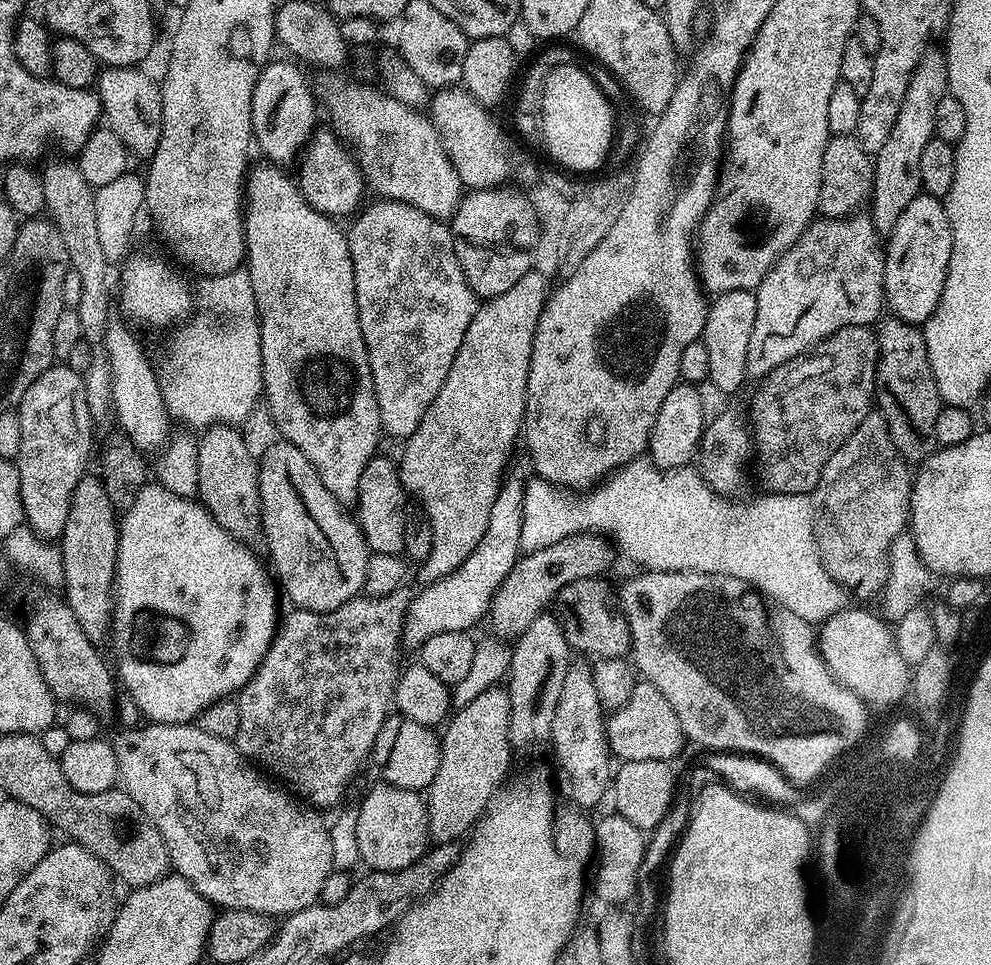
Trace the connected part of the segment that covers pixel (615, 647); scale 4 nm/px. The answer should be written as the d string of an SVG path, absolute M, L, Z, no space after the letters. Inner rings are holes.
M595 576L594 578L582 578L575 580L565 586L558 593L558 605L560 604L560 612L558 611L558 619L564 626L566 634L566 642L569 649L585 652L591 658L625 658L632 651L632 635L630 634L630 626L628 620L624 617L624 612L620 608L620 602L614 588L607 584L607 579Z

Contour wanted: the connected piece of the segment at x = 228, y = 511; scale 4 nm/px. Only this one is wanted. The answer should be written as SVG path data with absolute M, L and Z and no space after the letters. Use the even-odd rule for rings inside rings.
M216 424L205 429L199 437L198 482L199 501L208 512L236 540L241 540L249 548L256 550L265 543L262 514L260 513L260 491L258 478L260 466L246 448L244 433L239 427L230 424Z

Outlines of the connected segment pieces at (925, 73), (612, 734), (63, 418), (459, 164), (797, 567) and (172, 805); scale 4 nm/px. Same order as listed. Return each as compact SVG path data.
M929 50L921 56L910 82L906 86L906 98L902 98L902 110L898 110L898 118L894 118L894 127L886 137L886 146L874 153L874 179L872 182L872 195L870 197L870 215L877 232L887 234L891 232L894 222L902 215L902 210L914 202L914 198L922 192L922 174L918 170L922 162L922 149L926 142L934 139L934 114L938 111L938 102L948 92L948 61L943 51Z
M646 679L634 686L634 694L626 698L626 706L615 709L607 717L608 749L617 761L666 760L675 761L675 756L686 745L686 737L678 722L678 714L670 710L670 702L662 698L662 690Z
M60 362L47 368L18 405L22 446L18 457L20 493L27 527L52 542L64 531L70 502L92 456L94 421L86 402L84 376Z
M460 86L439 89L431 97L430 119L438 130L442 146L446 150L448 160L458 170L460 181L469 189L498 188L507 185L511 174L511 158L509 145L504 145L504 136L491 116L489 109L476 101L467 90Z
M648 458L631 460L603 482L591 490L581 491L579 495L575 491L559 488L548 480L532 478L524 486L520 547L529 553L542 550L542 546L554 546L554 542L562 542L562 538L575 532L607 534L619 555L621 552L637 560L641 569L654 572L709 572L738 578L752 585L757 592L764 593L780 608L798 614L798 618L813 626L823 624L845 607L846 593L838 582L834 582L834 578L830 578L830 574L826 574L816 549L816 535L812 533L811 495L760 494L749 508L744 504L732 503L736 502L717 496L695 467L665 470Z
M151 722L143 725L145 728L124 728L116 737L111 737L110 743L114 750L114 758L118 758L118 774L120 775L119 783L122 785L123 791L130 794L130 798L134 798L134 802L138 802L138 806L142 806L142 810L146 814L146 818L150 818L150 822L154 822L154 826L158 826L158 830L162 834L162 838L166 842L168 847L168 858L171 867L174 869L175 875L186 878L194 886L194 890L198 890L198 894L205 896L210 903L212 903L217 909L223 910L225 908L237 908L238 910L250 910L251 912L257 912L263 916L269 918L287 918L292 913L302 910L303 908L309 908L311 904L317 903L320 900L320 891L322 890L322 882L326 882L326 878L334 871L332 866L332 847L330 846L330 834L328 833L329 825L324 824L324 820L319 811L315 807L309 806L307 803L301 802L291 791L285 790L279 783L273 782L267 775L261 774L249 761L245 760L240 755L240 751L236 748L235 743L231 740L223 740L222 738L214 738L214 734L206 734L195 723L189 722L186 724L153 724Z

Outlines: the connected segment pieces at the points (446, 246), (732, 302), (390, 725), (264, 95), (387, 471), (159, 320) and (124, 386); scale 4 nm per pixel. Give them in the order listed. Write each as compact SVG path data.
M380 198L377 201L377 204L370 205L368 209L365 207L351 221L351 223L353 222L352 229L349 227L346 235L350 246L350 258L354 262L354 294L358 298L358 322L362 326L362 338L366 342L366 350L370 358L370 370L372 371L374 390L378 398L380 423L387 435L389 432L392 436L407 438L418 430L418 422L422 422L422 418L426 414L430 402L434 402L438 390L442 390L442 382L446 382L446 374L450 374L450 366L458 354L458 346L462 346L462 338L466 338L466 330L476 313L478 297L472 293L470 286L466 282L466 274L462 270L462 266L458 262L458 254L454 250L452 229L445 221L435 220L429 212L418 210L400 200Z
M724 290L715 301L708 305L704 323L703 341L706 346L706 359L710 361L709 385L713 384L720 392L736 392L749 379L746 353L750 350L750 334L754 330L754 317L758 314L755 291Z
M392 714L385 720L378 734L370 760L371 763L376 763L376 768L380 771L379 779L383 783L420 792L427 790L434 782L434 774L438 774L440 741L436 728L422 726L422 722L414 722L414 718Z
M273 59L264 65L254 82L254 94L250 102L255 147L264 151L265 161L277 166L288 166L292 159L293 163L308 147L312 133L318 128L316 100L312 97L312 88L308 85L307 78L304 77L304 68L291 59L285 59Z
M377 454L370 462L366 462L366 470L362 470L362 478L358 478L358 498L354 505L354 515L368 543L369 553L395 556L403 553L406 527L404 510L409 504L404 483L400 481L400 465L393 457L391 460L388 456Z
M140 252L137 256L135 254L129 255L123 261L122 267L124 269L120 272L120 304L124 307L125 314L123 313L123 315L129 321L137 320L140 324L150 324L154 328L166 328L170 324L174 326L189 319L194 308L193 285L191 288L162 257L147 256L146 253Z
M109 319L102 345L110 362L114 418L120 422L121 428L128 435L125 436L127 443L132 444L141 453L149 454L148 452L154 451L155 448L160 450L167 445L170 439L170 413L160 389L157 365L152 365L151 358L144 353L135 334L127 328L129 325L123 319L116 319Z

